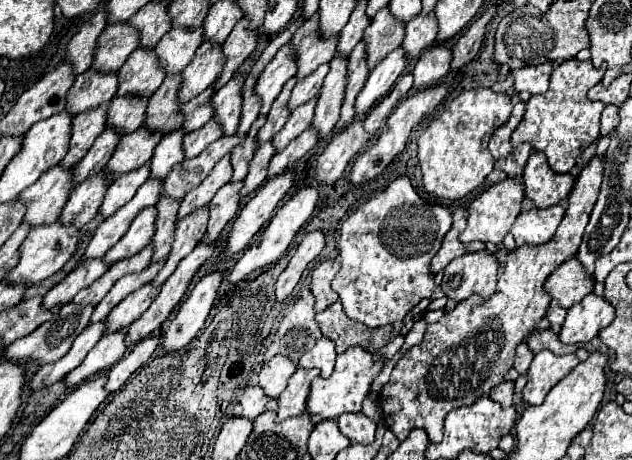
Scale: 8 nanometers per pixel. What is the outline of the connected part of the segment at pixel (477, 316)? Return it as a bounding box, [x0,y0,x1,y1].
[379,155,605,443]

